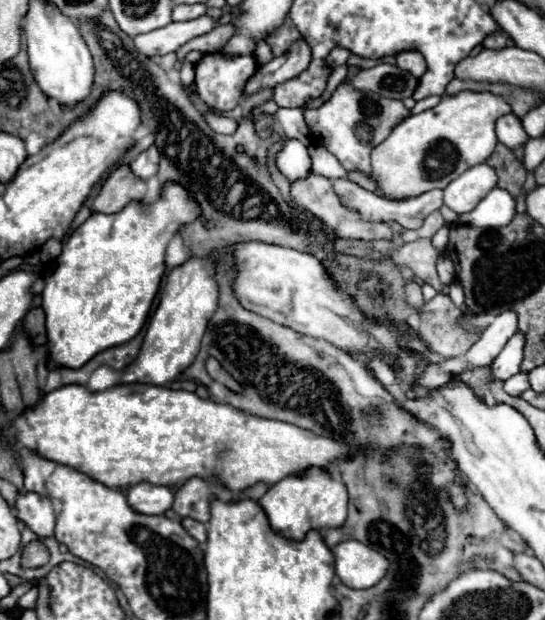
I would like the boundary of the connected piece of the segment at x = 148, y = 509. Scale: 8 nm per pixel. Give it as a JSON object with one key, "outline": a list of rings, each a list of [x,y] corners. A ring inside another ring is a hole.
{"outline":[[[138,483],[128,489],[128,503],[134,511],[144,515],[164,515],[174,503],[174,493],[164,485]]]}

